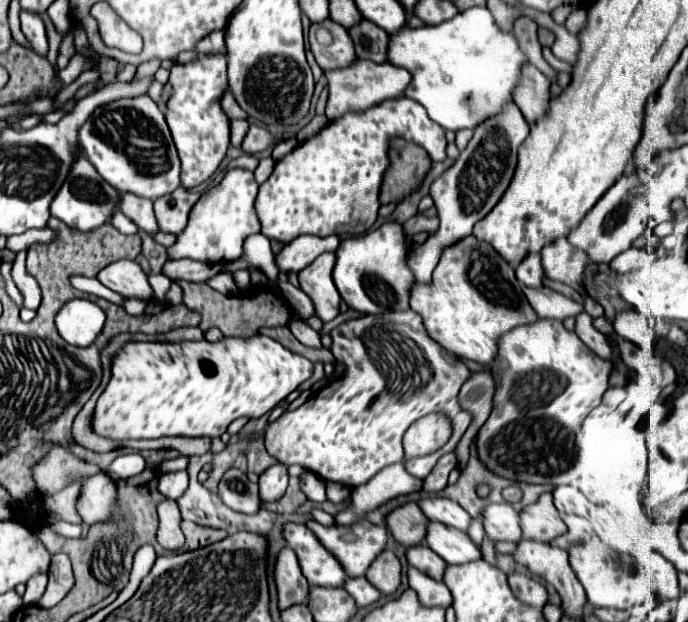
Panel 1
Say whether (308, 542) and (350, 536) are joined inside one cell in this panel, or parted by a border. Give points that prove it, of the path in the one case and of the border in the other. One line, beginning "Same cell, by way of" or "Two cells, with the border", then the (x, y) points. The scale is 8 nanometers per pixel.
Two cells, with the border (307, 525), (314, 532), (314, 535), (318, 536), (322, 545), (329, 548), (337, 556), (338, 561), (342, 562), (346, 575), (349, 578)

